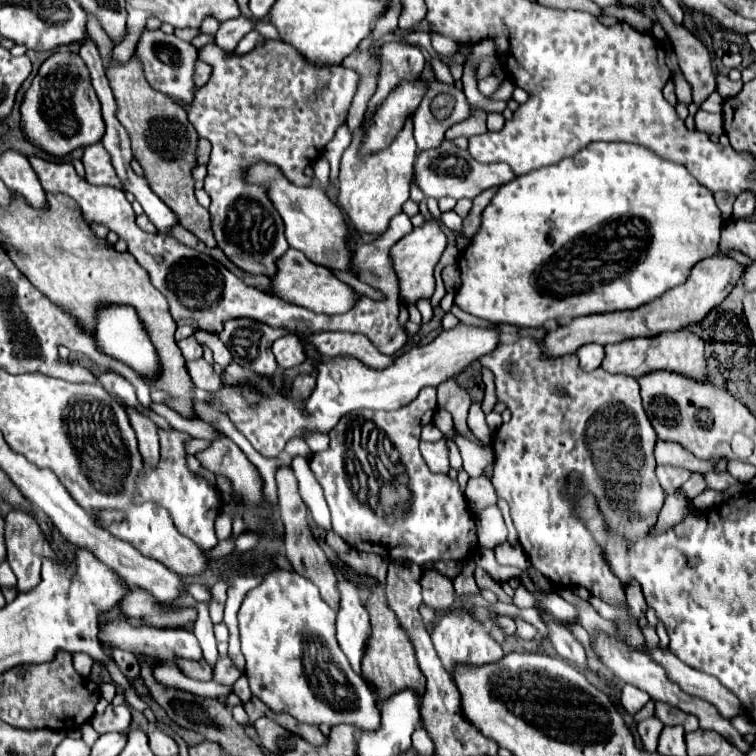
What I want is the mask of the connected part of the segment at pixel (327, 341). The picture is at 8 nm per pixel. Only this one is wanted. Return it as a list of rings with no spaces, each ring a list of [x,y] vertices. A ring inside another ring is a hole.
[[[319,332],[309,336],[309,340],[315,344],[315,348],[321,352],[325,360],[337,358],[337,356],[353,356],[361,360],[369,368],[387,368],[393,364],[393,356],[381,354],[367,336],[357,332]]]

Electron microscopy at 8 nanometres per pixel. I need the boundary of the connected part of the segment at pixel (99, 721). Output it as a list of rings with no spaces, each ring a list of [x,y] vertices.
[[[125,704],[119,706],[107,706],[107,710],[103,714],[97,714],[91,724],[95,728],[97,734],[105,734],[105,732],[127,732],[131,722],[131,714],[129,708]]]

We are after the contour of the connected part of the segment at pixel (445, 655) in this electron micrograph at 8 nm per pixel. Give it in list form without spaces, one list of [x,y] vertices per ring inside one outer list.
[[[465,608],[453,610],[453,612],[445,612],[439,622],[433,626],[431,630],[431,640],[433,646],[445,666],[445,670],[449,672],[455,664],[487,664],[487,662],[497,662],[503,658],[503,650],[501,646],[485,632],[483,624]]]

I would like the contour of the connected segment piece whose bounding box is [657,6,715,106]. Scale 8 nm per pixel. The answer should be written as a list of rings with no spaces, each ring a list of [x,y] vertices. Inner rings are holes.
[[[657,6],[657,20],[673,42],[673,52],[677,54],[679,68],[685,80],[691,84],[693,102],[701,106],[707,96],[715,92],[715,74],[711,68],[709,50],[685,26],[675,26],[663,6]]]

